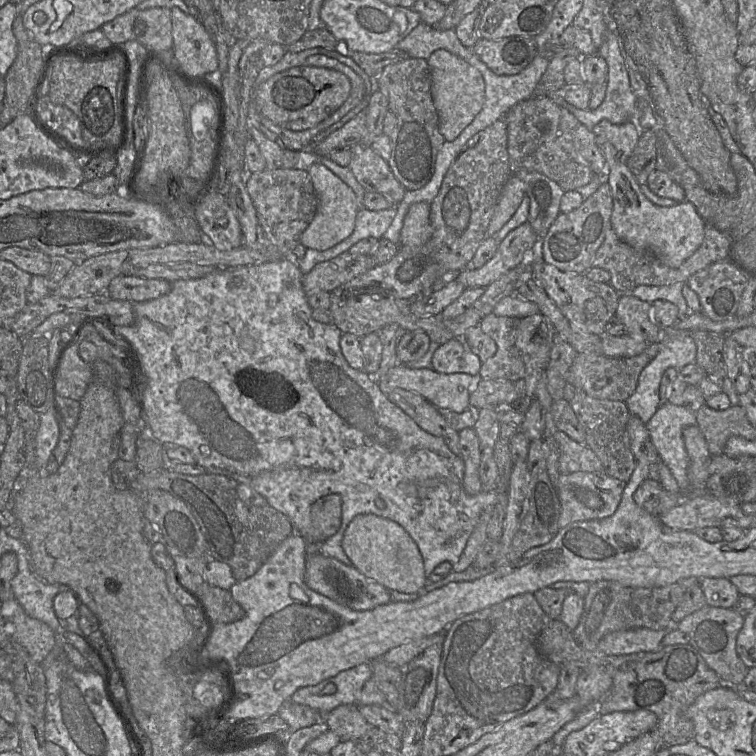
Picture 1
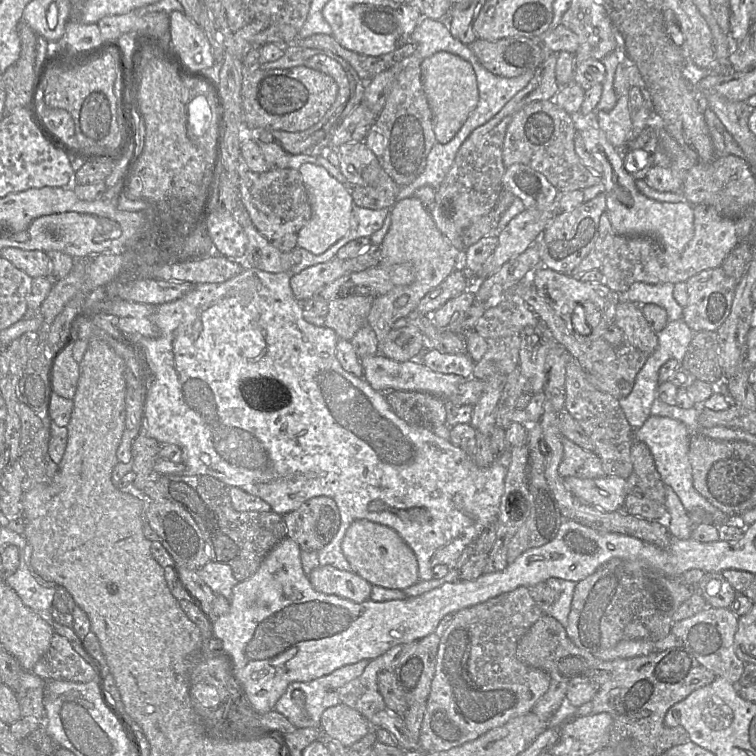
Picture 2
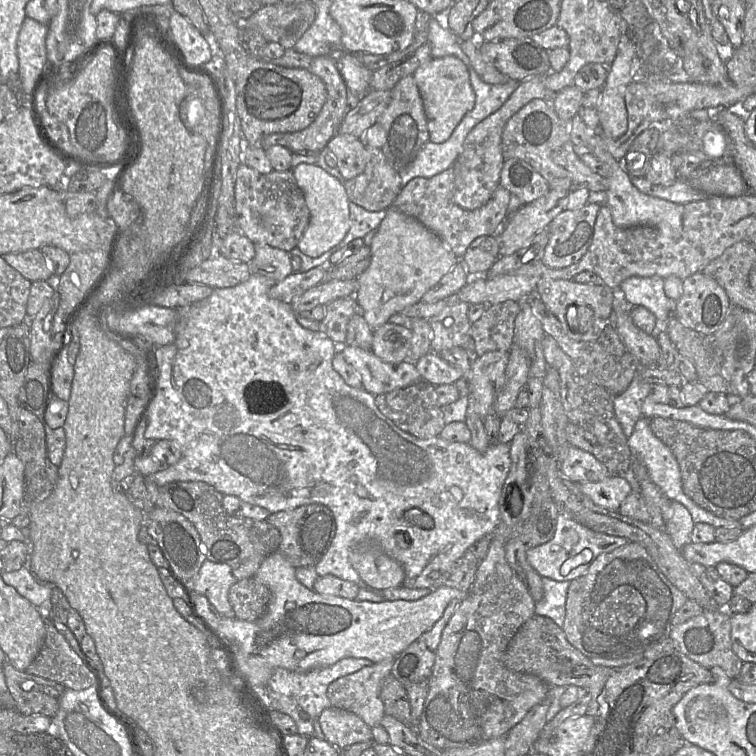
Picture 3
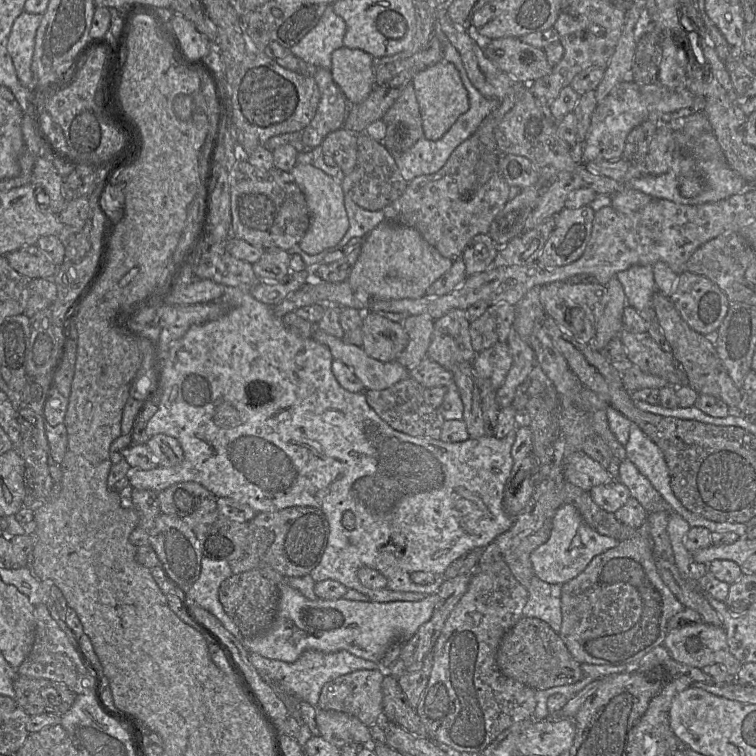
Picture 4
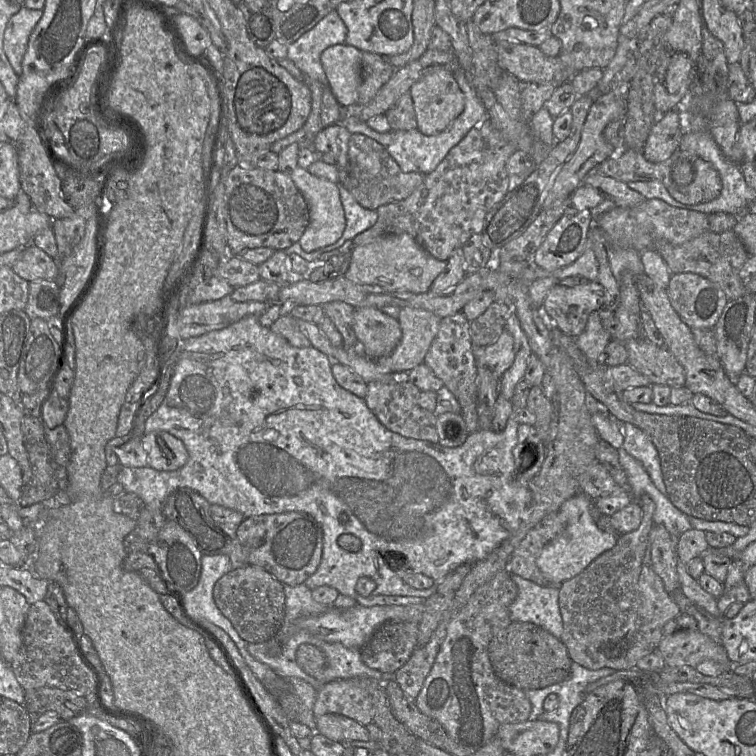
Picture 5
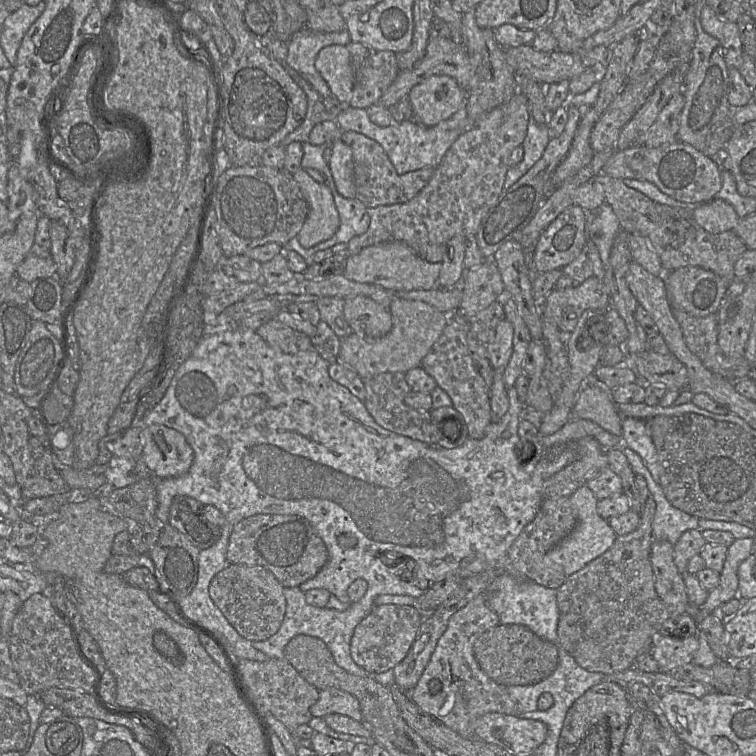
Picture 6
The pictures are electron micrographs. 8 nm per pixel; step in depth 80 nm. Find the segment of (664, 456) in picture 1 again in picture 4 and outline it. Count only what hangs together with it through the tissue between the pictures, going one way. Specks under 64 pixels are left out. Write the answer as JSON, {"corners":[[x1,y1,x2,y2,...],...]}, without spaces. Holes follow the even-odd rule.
{"corners":[[631,423,629,427,629,439,625,445,627,458,637,467,652,484,652,486,661,494,661,496,670,505,672,512,683,517,691,527,704,527,711,533,713,532,734,532,739,537,745,537,749,530,746,524,728,523,728,522,713,522,707,520,697,514,688,511,680,501,675,497,670,486,669,470,662,451,659,447,639,428,635,423]]}

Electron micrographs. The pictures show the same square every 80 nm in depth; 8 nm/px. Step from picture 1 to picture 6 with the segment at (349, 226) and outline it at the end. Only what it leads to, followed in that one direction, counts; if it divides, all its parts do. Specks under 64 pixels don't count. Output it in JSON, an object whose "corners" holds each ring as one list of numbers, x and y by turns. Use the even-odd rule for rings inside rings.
{"corners":[[300,168,293,177,308,205,307,218,298,234,304,248,330,239,337,231,340,219,331,190,325,183,318,183]]}

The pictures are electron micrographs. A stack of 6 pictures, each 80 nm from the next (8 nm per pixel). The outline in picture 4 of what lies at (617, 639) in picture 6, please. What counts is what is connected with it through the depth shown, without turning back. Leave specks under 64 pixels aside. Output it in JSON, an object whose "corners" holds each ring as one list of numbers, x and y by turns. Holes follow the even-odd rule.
{"corners":[[646,520,635,537,595,556,582,573,562,584,559,635,581,664,638,664,648,652,663,645,668,621,683,608,657,570]]}

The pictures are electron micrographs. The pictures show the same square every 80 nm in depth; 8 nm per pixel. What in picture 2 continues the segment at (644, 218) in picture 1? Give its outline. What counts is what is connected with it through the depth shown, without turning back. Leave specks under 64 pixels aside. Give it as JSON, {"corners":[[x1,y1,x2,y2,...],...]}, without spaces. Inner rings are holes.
{"corners":[[599,127,584,128,577,131,584,142,586,150,591,153,602,165,602,184,606,193,606,210,614,231,620,235,647,235,657,239,667,250,680,251,685,248,694,235,693,205,687,201,658,202,641,194,636,186,635,179,626,171,623,164,623,154,614,148,604,132]]}

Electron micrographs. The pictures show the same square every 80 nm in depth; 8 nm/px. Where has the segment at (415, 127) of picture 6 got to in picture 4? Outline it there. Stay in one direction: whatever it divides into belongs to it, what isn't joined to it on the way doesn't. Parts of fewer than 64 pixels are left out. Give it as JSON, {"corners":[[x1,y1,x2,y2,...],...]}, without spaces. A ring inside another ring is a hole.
{"corners":[[436,27,434,35,439,39,442,52,443,61,453,64,459,72,463,86,465,87,468,99,469,99,469,109,467,112,463,113,451,126,451,128,438,140,430,141,422,137,419,139,411,148,408,150,392,154,396,165,402,177,409,183,414,178,429,175,438,172,447,162,448,158,452,152,464,141,466,141,471,135,473,135,482,122,499,106,500,102,496,99,487,98,483,96,470,82,467,73,464,69,460,54,456,48,448,40,447,36,443,31]]}

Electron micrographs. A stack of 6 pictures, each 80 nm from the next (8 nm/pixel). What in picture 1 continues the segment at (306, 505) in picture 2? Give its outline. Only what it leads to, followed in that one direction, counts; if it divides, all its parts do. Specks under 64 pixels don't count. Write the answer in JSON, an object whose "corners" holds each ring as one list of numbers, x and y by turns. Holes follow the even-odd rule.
{"corners":[[329,494,316,500,311,506,312,525,305,532,306,543,323,543,339,530,341,525,342,498]]}

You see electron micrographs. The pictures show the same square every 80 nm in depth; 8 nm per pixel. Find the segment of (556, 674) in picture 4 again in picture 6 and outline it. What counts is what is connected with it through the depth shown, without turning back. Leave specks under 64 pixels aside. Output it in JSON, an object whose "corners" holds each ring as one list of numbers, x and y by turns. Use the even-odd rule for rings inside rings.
{"corners":[[498,625,484,632,474,644,474,656,485,674,504,686,534,685,558,667,558,648,523,625]]}

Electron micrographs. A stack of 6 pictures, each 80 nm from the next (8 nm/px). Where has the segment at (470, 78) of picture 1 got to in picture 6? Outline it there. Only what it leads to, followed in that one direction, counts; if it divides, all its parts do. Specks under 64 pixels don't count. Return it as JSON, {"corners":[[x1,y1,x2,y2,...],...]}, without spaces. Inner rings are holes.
{"corners":[[436,75,415,85,408,94,413,119,433,127,465,105,466,92,450,76]]}

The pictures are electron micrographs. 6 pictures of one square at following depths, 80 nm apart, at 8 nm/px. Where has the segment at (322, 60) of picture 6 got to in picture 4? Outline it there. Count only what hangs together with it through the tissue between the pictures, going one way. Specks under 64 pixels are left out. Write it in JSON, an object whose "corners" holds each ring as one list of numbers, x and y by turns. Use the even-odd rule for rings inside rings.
{"corners":[[341,47,331,55,331,75,351,105,364,101,375,85,373,57,360,49]]}

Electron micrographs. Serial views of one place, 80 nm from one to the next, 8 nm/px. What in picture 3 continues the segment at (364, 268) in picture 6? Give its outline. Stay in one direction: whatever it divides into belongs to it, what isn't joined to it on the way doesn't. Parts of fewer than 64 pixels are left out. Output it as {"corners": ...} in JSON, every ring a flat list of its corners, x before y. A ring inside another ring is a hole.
{"corners":[[391,206,369,247,371,262,356,278,358,288,354,298,373,332,389,322,392,315,421,301,423,295,460,261,437,234]]}

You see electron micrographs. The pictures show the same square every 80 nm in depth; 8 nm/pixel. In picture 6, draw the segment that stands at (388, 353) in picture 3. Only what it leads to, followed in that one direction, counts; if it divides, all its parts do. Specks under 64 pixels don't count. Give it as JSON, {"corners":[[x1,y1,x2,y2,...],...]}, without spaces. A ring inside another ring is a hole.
{"corners":[[357,295,343,299,344,316,354,333,377,339,391,331,393,320,390,311,371,297]]}

